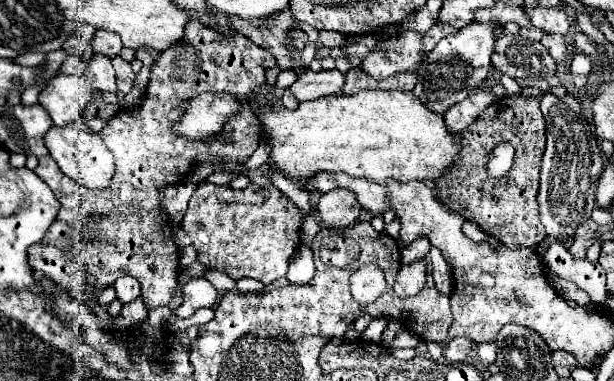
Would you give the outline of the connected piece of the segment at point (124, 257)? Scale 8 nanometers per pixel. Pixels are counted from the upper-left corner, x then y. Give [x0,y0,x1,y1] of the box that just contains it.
[28,18,276,310]

